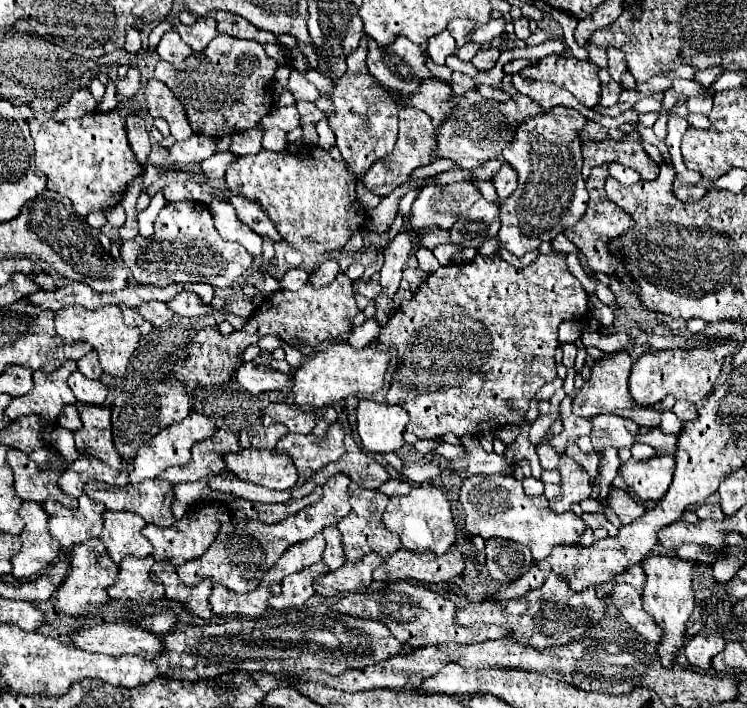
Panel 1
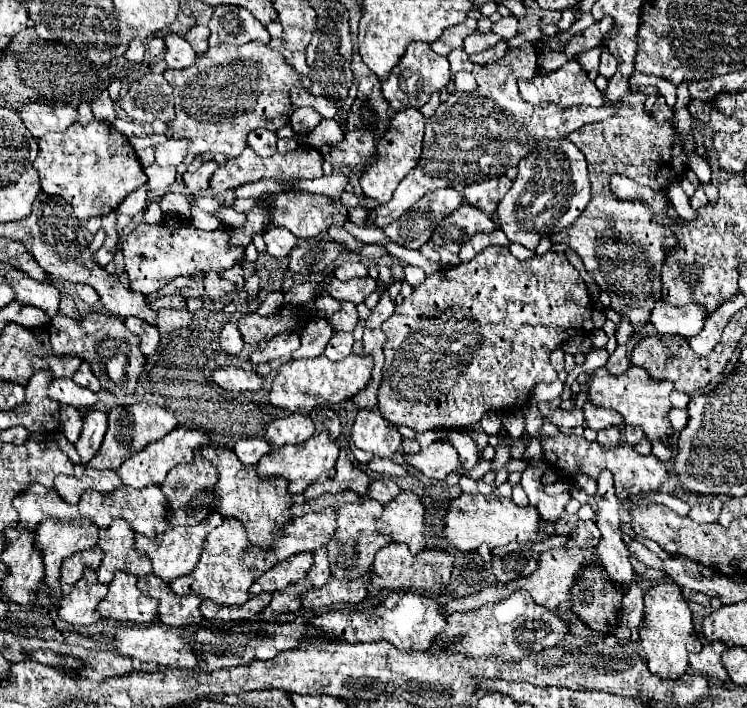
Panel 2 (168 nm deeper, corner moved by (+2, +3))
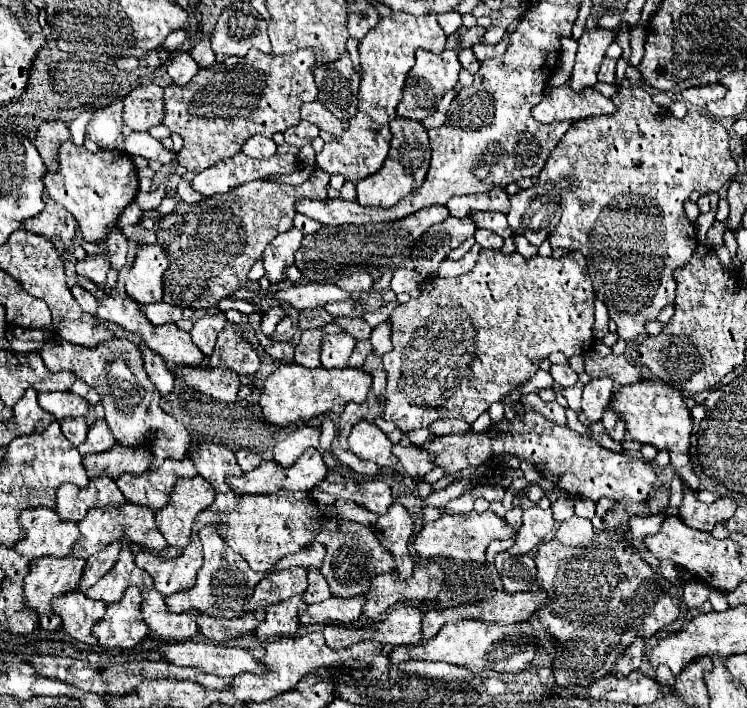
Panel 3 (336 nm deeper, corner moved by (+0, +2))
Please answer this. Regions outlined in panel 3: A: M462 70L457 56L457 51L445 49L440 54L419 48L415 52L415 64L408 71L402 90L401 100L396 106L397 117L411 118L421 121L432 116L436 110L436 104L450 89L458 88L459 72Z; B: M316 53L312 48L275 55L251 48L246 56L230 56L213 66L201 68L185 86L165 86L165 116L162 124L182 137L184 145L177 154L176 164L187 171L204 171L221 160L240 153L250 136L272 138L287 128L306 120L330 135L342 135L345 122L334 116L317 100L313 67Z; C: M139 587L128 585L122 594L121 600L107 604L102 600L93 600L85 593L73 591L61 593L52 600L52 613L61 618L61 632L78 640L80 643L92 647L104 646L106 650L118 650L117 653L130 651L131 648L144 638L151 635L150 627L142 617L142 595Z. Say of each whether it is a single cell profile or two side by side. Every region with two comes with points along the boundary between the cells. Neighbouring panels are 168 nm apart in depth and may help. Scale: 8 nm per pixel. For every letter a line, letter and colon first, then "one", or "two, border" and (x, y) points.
A: one
B: two, border (316, 100), (306, 101), (299, 107), (301, 119)
C: two, border (107, 605), (103, 615), (92, 627), (92, 632), (98, 645)

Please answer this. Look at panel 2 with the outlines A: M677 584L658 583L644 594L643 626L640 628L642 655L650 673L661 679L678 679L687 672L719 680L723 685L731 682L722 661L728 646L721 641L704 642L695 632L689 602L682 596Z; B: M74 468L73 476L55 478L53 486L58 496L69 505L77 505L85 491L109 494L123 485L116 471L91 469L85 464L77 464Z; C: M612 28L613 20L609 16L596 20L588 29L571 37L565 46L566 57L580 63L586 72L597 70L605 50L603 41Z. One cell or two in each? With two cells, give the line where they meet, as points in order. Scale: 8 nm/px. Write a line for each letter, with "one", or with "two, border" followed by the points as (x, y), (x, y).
A: two, border (704, 642), (697, 652), (693, 652), (688, 657), (690, 670)
B: one
C: two, border (602, 45), (599, 44), (589, 50), (585, 50), (575, 60)

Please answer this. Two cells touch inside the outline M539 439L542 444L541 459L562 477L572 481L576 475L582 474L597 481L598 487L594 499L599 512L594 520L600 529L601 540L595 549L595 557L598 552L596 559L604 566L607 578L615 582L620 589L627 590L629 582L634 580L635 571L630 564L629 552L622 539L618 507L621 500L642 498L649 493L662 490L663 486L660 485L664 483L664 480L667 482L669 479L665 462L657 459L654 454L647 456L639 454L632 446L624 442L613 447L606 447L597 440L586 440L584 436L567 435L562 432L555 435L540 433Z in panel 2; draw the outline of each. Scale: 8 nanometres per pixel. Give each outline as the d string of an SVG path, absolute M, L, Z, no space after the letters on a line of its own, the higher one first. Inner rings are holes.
M562 432L555 435L540 433L539 439L542 444L541 459L564 478L572 481L576 475L582 474L597 481L601 471L610 471L618 500L642 498L648 496L649 493L658 492L663 489L660 485L664 483L664 480L667 482L669 479L665 462L657 459L654 454L647 456L639 454L632 446L624 442L613 447L606 447L597 440L586 440L584 436L567 435Z
M608 470L601 471L600 475L597 478L597 486L598 487L594 495L594 499L597 503L599 512L597 514L598 516L594 520L596 526L598 527L598 529L600 529L599 531L601 534L601 540L600 540L600 544L598 544L597 548L595 549L595 557L596 557L596 552L598 552L598 558L596 559L602 566L604 566L606 570L607 578L615 582L615 584L618 585L620 589L627 590L629 588L629 582L634 580L635 571L632 568L632 565L630 564L629 552L622 539L621 525L620 525L621 521L618 515L619 514L618 507L620 506L621 500L618 500L617 496L615 495L612 473L610 473L610 471Z

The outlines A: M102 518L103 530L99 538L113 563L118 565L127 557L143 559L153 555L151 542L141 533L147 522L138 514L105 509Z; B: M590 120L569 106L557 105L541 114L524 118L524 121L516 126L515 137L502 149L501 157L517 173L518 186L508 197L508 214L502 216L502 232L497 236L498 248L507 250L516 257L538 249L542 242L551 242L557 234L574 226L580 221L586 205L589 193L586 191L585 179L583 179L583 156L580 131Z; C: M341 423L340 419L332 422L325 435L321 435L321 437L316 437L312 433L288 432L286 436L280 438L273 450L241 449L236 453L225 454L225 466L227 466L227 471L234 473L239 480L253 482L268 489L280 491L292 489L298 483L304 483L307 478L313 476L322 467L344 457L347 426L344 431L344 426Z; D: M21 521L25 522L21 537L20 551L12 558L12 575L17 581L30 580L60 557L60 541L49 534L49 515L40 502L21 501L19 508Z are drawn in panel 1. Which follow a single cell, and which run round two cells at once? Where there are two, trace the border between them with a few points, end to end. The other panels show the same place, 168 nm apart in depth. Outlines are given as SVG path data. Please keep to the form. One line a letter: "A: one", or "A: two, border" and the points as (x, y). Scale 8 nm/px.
A: one
B: one
C: two, border (274, 450), (285, 452), (291, 458), (299, 482)
D: one

